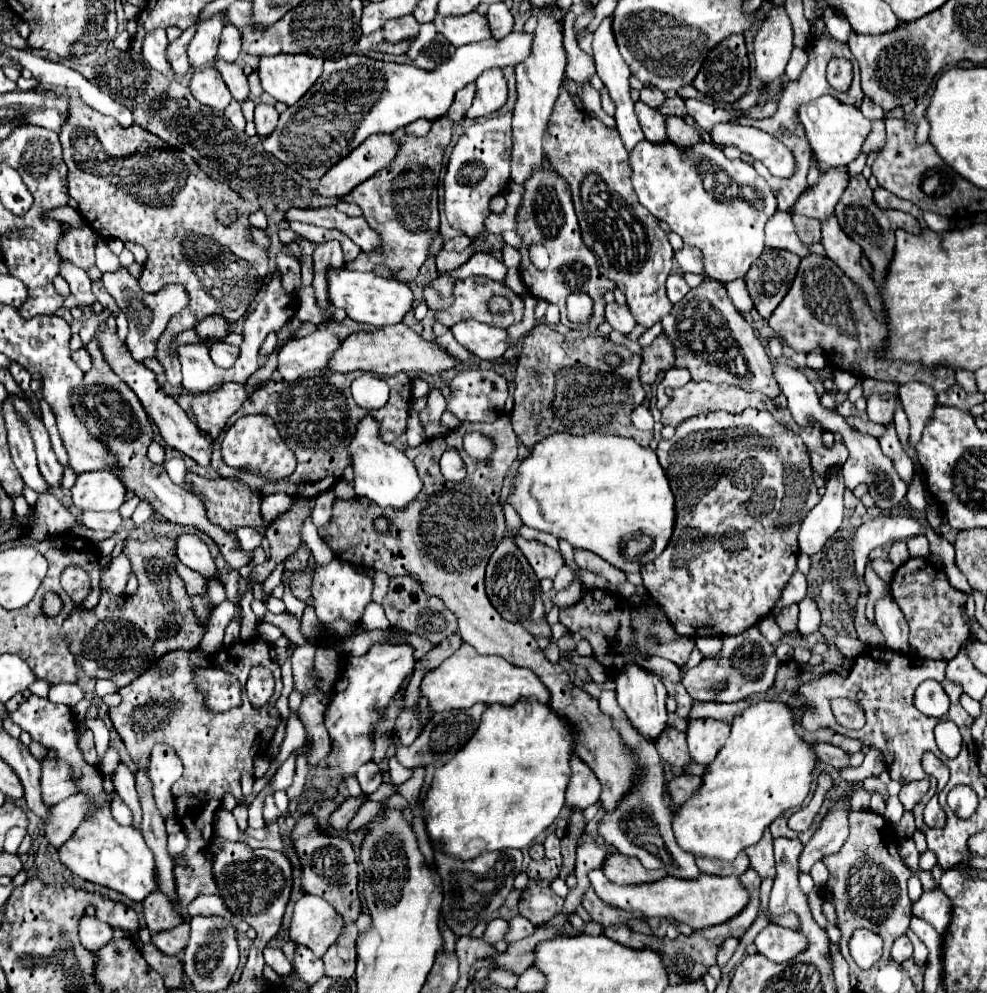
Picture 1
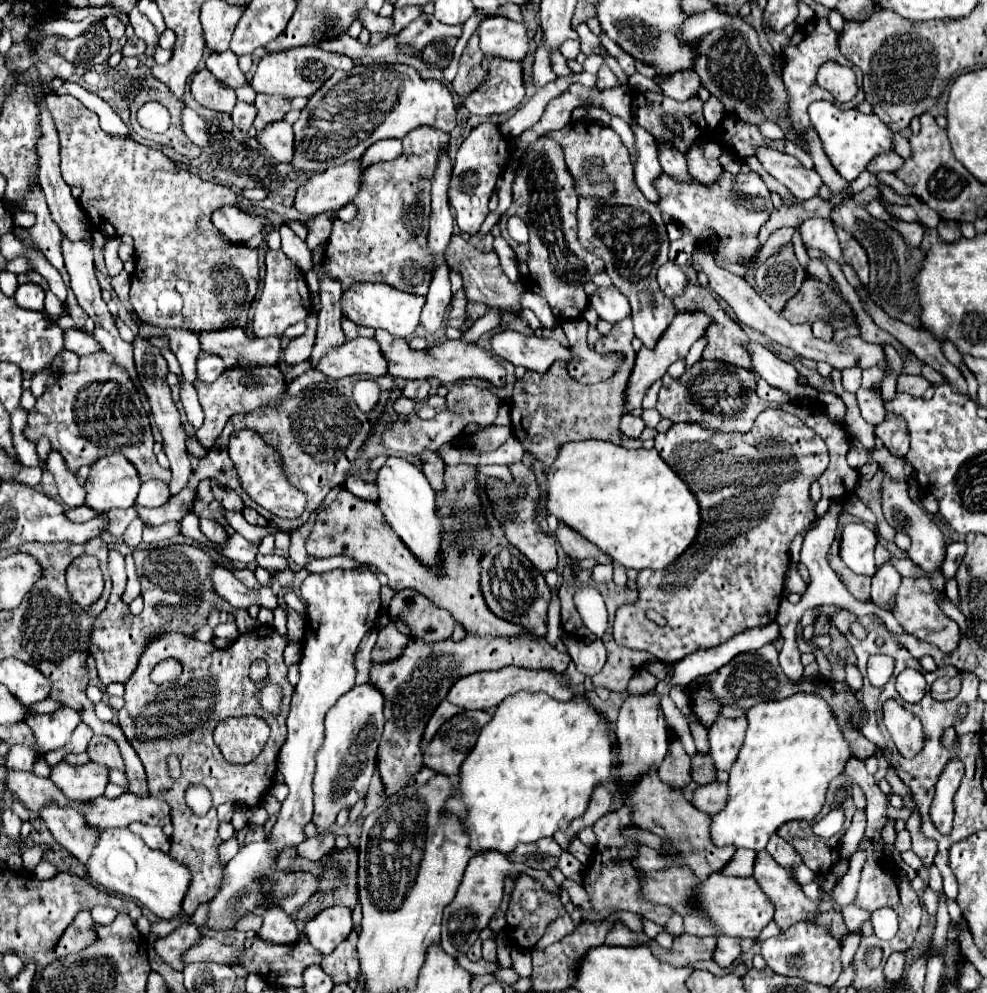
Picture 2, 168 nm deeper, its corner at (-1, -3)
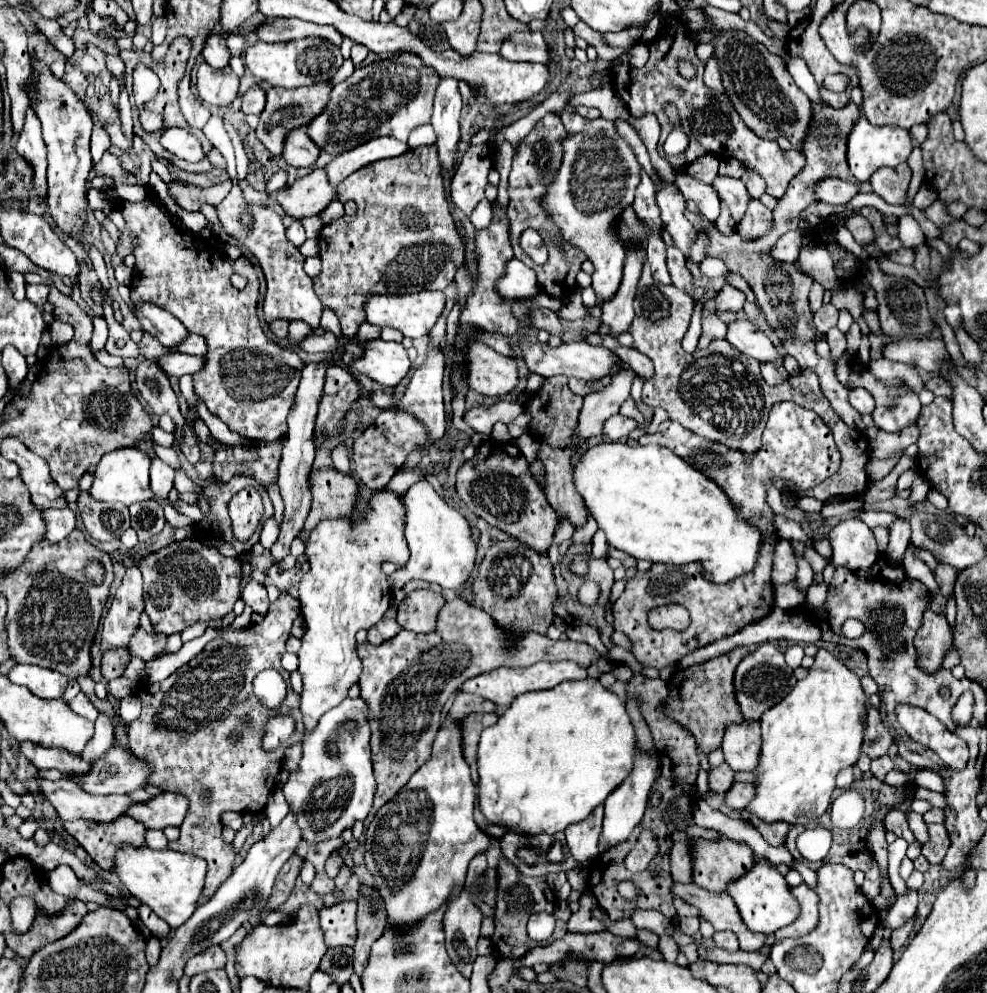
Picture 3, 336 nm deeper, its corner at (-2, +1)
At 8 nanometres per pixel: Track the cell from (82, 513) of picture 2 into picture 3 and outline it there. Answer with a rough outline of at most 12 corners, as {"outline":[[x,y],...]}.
{"outline":[[69,507],[49,509],[45,537],[53,543],[75,529]]}

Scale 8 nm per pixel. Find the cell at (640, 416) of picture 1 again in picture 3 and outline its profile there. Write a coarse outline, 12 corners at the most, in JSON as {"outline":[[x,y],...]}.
{"outline":[[617,413],[605,423],[607,439],[625,439],[639,427],[635,419]]}

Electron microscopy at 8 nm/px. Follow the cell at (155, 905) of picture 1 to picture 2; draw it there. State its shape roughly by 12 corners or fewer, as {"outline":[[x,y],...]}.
{"outline":[[184,923],[156,941],[164,963],[184,971],[184,955],[200,937],[194,925]]}

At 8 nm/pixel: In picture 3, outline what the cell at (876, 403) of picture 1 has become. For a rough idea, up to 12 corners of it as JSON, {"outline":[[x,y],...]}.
{"outline":[[863,387],[849,393],[849,403],[859,413],[873,413],[873,395]]}

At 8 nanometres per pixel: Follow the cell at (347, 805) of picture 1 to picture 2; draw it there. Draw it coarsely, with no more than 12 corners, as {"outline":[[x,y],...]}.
{"outline":[[322,833],[296,847],[296,857],[318,861],[332,851],[334,835]]}

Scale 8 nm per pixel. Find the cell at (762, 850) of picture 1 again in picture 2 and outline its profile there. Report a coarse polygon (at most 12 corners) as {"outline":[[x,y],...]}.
{"outline":[[766,851],[754,877],[776,907],[782,931],[820,915],[820,901]]}

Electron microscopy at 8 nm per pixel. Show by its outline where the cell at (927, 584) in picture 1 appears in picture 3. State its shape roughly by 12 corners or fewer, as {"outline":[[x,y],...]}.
{"outline":[[927,609],[915,635],[919,665],[935,673],[951,647],[945,613]]}

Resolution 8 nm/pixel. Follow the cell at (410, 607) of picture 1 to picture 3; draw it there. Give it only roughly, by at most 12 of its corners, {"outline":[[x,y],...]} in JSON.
{"outline":[[415,589],[397,609],[397,623],[415,633],[437,627],[445,595]]}

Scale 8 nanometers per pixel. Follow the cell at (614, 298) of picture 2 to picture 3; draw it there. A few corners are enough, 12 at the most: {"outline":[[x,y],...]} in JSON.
{"outline":[[601,117],[569,135],[543,203],[617,293],[625,249],[613,235],[639,163]]}

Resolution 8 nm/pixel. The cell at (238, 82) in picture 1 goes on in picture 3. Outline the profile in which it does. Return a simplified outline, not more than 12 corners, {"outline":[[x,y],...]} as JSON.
{"outline":[[209,33],[203,59],[225,69],[231,53],[223,35]]}

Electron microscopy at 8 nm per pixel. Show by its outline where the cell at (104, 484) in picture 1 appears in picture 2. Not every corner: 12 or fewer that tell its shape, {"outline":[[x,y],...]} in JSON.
{"outline":[[124,455],[92,465],[88,507],[128,509],[140,477]]}

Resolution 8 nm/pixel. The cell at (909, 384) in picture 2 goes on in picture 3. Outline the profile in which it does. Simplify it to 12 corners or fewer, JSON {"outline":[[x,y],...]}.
{"outline":[[941,375],[925,383],[935,395],[951,399],[951,385]]}

